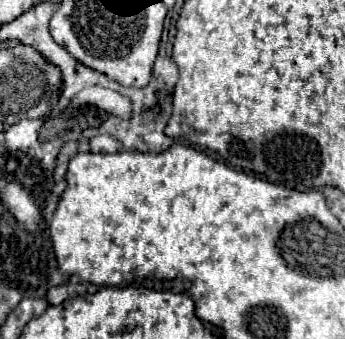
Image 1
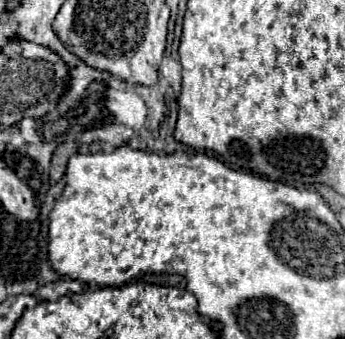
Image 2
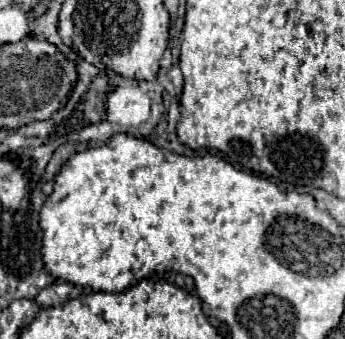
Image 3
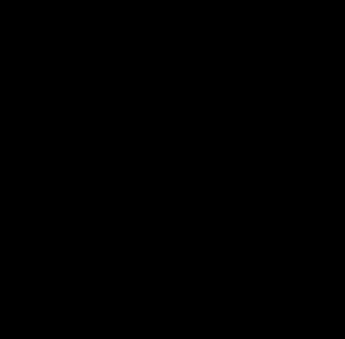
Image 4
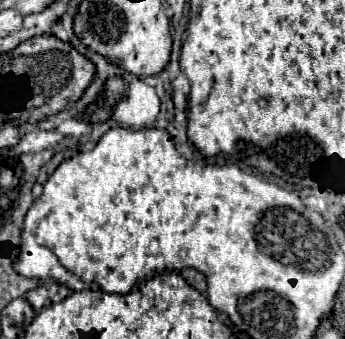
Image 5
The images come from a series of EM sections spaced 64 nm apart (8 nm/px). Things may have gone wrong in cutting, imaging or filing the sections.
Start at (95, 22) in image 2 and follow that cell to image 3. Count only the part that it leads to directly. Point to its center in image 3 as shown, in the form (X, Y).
(118, 23)

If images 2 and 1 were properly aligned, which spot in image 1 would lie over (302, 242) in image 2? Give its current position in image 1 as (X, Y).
(303, 245)

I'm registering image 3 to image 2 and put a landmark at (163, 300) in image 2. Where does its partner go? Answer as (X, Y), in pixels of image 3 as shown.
(166, 303)

